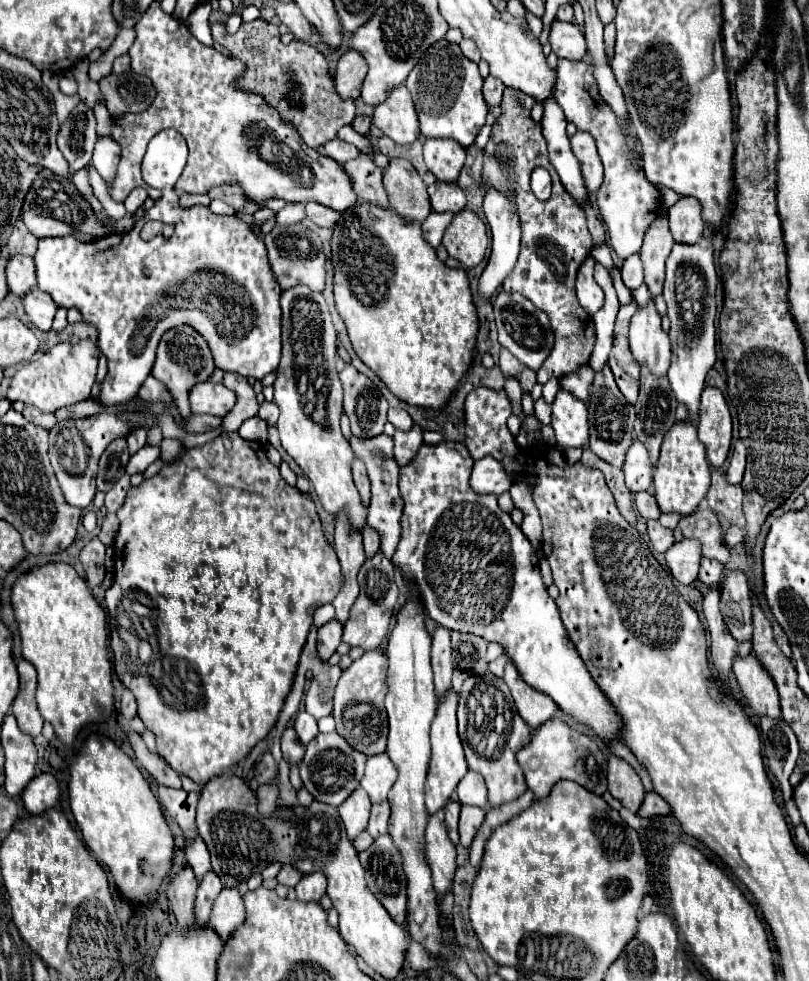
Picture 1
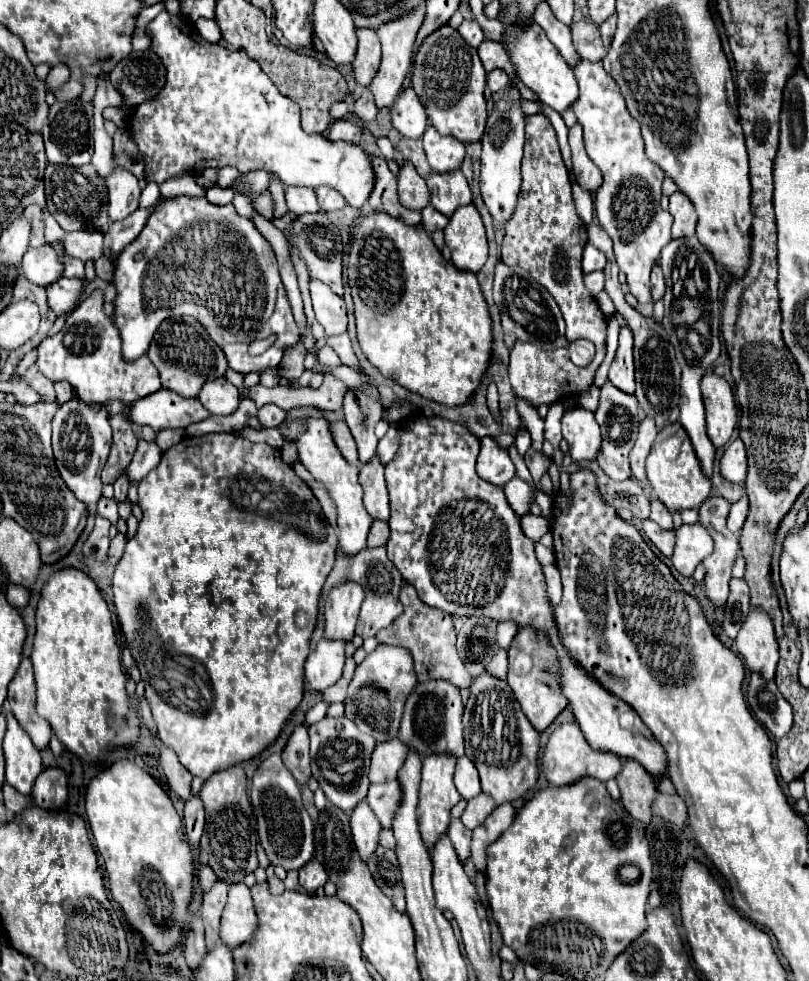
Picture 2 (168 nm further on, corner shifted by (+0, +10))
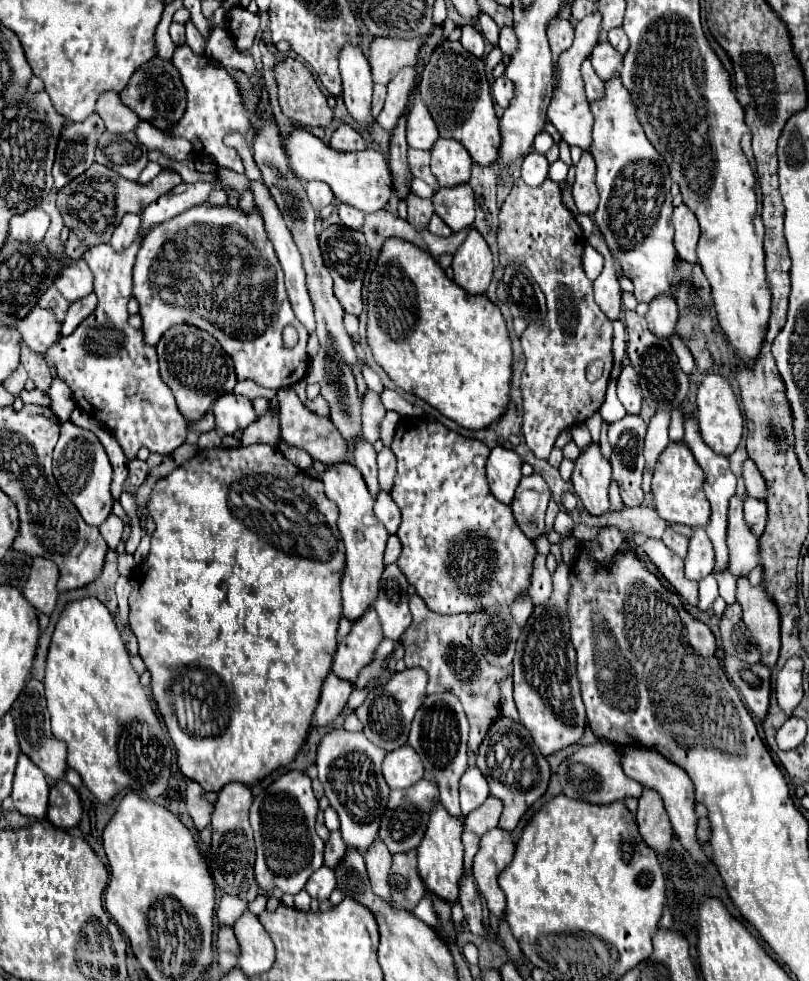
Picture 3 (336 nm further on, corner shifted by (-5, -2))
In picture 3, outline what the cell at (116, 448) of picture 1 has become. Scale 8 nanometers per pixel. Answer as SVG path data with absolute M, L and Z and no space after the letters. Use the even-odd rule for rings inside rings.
M131 459L129 461L129 477L127 477L125 485L123 485L123 491L135 491L135 489L139 489L139 485L145 481L147 473L149 473L149 467L147 467L145 461Z

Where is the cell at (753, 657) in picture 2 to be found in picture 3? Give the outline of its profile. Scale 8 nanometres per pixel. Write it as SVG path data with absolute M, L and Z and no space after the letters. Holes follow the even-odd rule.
M747 577L737 579L737 601L743 607L745 627L761 653L761 665L773 669L781 647L779 613L775 605L771 605L771 599L763 593L763 587L751 587Z

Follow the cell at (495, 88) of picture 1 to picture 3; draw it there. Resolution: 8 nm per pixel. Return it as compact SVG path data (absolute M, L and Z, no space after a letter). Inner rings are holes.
M497 77L491 87L491 93L495 103L505 109L511 103L511 81L507 81L505 77Z

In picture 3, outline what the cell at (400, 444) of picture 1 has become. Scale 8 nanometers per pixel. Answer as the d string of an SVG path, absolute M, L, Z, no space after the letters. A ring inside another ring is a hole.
M383 447L383 451L377 455L377 465L379 465L379 485L383 491L389 491L393 485L393 475L395 475L395 453L389 447Z

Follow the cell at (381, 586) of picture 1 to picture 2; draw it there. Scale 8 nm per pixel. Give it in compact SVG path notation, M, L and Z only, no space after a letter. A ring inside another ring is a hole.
M376 547L376 549L364 549L356 557L348 559L350 565L342 565L342 575L350 575L350 581L358 583L366 591L366 599L360 609L358 625L356 625L356 635L360 637L374 637L380 629L388 627L400 613L402 613L402 603L398 599L400 595L400 585L402 577L396 569L396 565L386 557L386 547Z

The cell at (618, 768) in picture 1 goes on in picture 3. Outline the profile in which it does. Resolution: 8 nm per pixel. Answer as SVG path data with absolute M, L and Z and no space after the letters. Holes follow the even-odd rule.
M643 789L635 819L645 843L651 845L655 851L665 853L673 839L673 827L657 791Z

